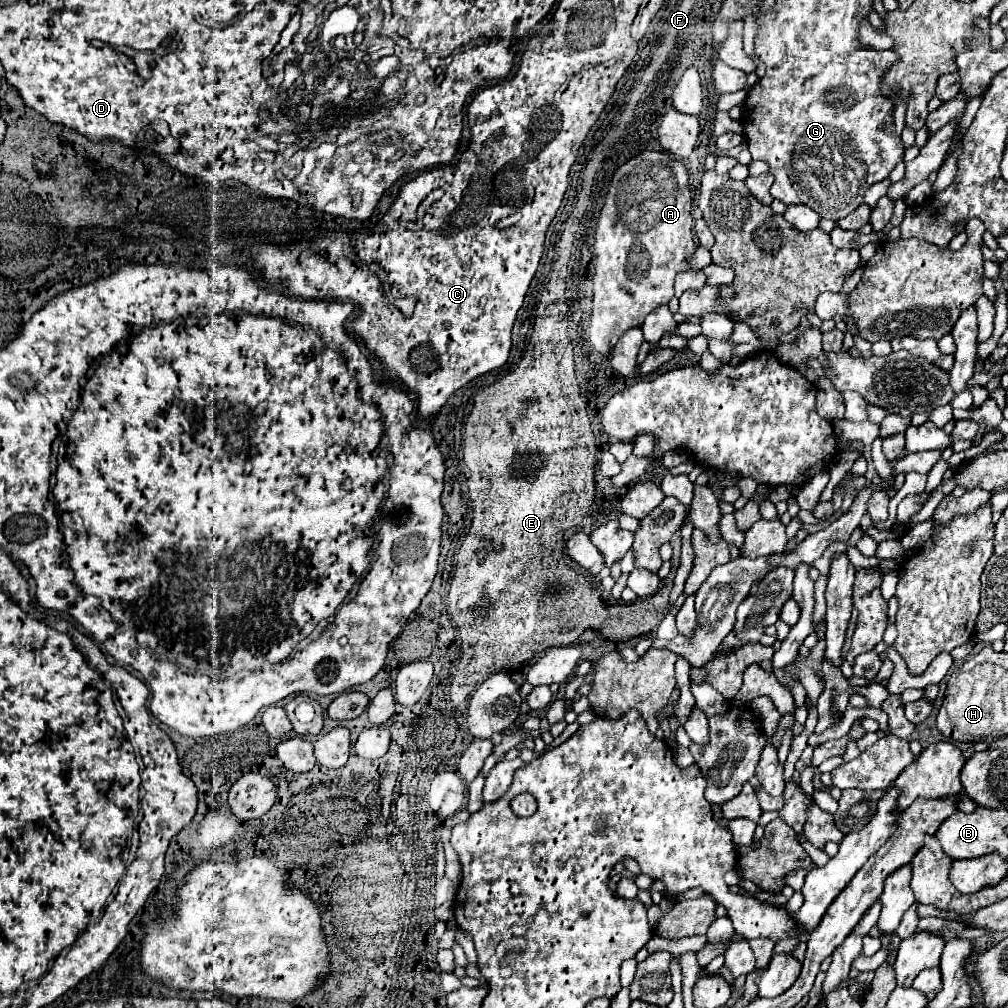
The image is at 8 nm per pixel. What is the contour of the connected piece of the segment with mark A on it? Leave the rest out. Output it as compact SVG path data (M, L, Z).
M643 149L639 155L627 159L611 177L609 193L605 197L603 209L595 223L593 233L593 313L589 325L589 341L591 345L609 355L615 341L631 327L643 325L645 317L653 307L667 303L673 291L673 279L677 271L689 269L685 259L695 251L693 225L691 217L691 193L687 185L687 167L681 159L675 159L667 151L647 151Z

